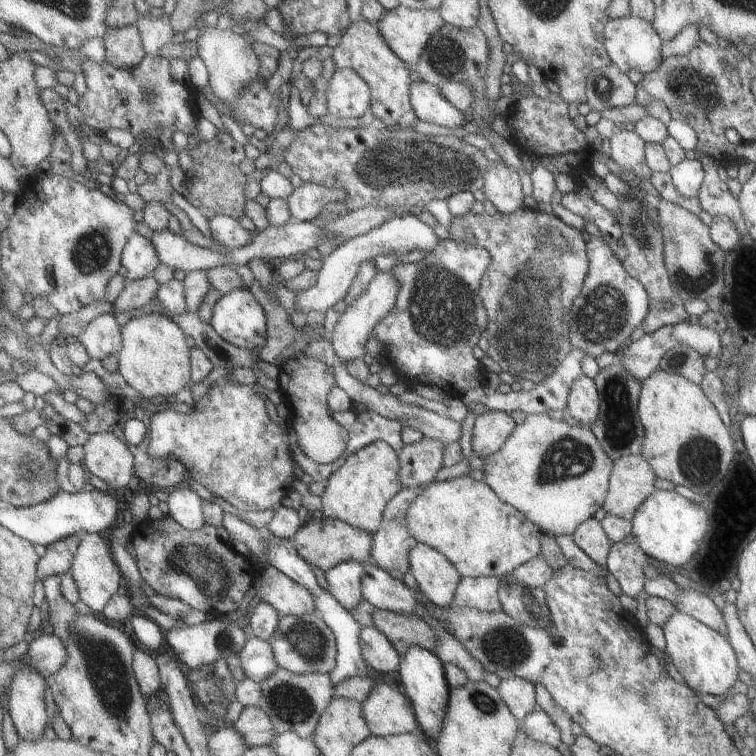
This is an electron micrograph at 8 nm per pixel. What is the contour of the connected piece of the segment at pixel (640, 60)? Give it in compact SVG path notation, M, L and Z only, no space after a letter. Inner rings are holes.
M628 15L607 19L602 28L602 37L604 38L604 48L610 62L613 63L620 71L635 69L640 73L651 72L660 63L661 44L660 36L657 36L656 30L652 23L648 23L641 17Z

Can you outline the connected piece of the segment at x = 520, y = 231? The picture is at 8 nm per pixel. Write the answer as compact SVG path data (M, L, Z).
M521 206L510 213L494 213L487 215L484 212L474 215L473 213L465 213L456 217L452 217L446 227L447 239L455 243L466 243L472 247L481 247L489 253L490 261L488 267L484 270L480 283L478 284L478 295L482 300L482 305L486 310L486 325L482 330L482 336L487 339L488 346L484 354L496 362L503 372L509 373L513 377L525 378L535 383L549 376L550 372L560 363L560 360L571 350L570 342L567 335L570 327L570 306L573 299L580 294L580 288L588 271L588 260L585 254L586 243L581 239L581 231L563 223L558 217L552 214L546 207L541 206L538 209L530 209Z

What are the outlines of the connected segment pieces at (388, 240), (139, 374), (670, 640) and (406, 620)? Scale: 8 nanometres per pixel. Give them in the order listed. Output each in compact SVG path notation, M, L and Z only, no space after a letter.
M401 215L386 220L359 236L350 238L333 249L320 261L321 266L316 270L317 278L309 288L294 292L295 308L307 313L309 310L327 310L348 291L353 277L357 274L362 261L373 259L377 255L406 255L412 250L431 250L439 242L432 228L419 220L415 215Z
M142 313L129 319L120 330L121 348L116 352L117 372L135 392L142 397L171 396L190 385L190 347L185 343L184 331L180 323L173 322L161 314Z
M675 611L660 627L665 639L664 652L692 691L717 696L725 694L736 684L740 668L724 636L679 611Z
M375 609L372 624L393 645L401 656L409 647L421 647L433 652L436 634L415 614L403 615L387 609Z

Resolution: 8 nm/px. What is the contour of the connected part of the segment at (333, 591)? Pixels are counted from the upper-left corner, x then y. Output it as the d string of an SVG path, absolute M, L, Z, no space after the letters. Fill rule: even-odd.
M346 560L324 570L327 590L337 604L350 611L362 601L361 578L364 575L364 563Z

